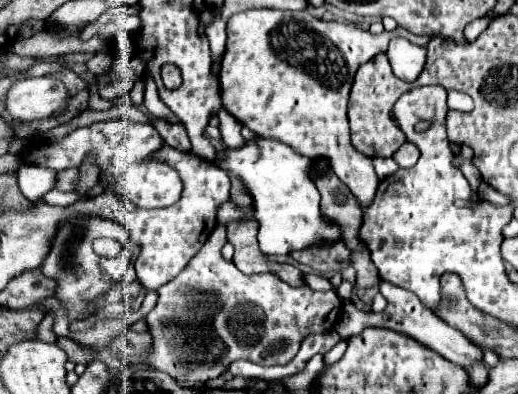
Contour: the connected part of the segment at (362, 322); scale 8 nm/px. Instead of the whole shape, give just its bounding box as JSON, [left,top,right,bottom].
[334,281,484,367]

